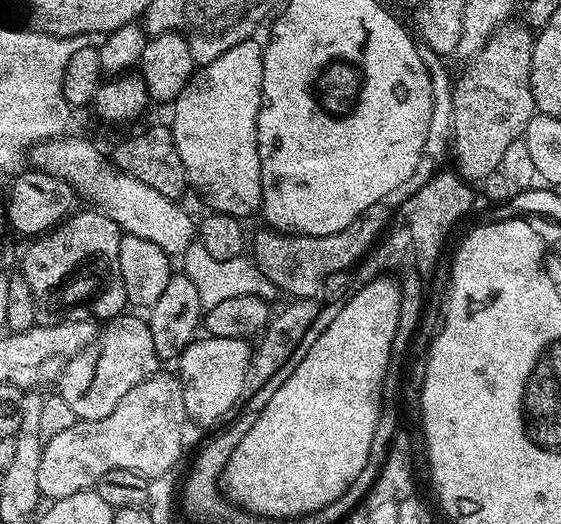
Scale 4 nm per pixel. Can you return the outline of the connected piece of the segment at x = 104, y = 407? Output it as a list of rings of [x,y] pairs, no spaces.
[[[124,312],[116,314],[106,323],[99,334],[99,347],[95,350],[95,359],[91,366],[79,360],[71,360],[62,367],[58,375],[57,393],[73,408],[76,419],[84,422],[101,420],[117,408],[121,396],[129,392],[139,382],[144,382],[160,369],[161,360],[153,348],[153,334],[150,325],[135,314]]]

